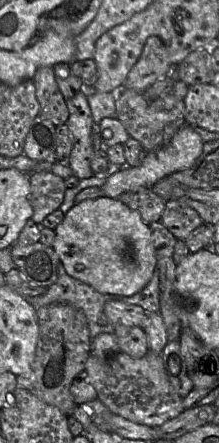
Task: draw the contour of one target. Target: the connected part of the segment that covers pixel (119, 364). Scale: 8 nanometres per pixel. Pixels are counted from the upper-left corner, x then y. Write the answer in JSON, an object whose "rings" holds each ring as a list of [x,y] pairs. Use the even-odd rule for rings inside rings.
{"rings":[[[148,351],[141,357],[135,358],[124,352],[101,358],[90,354],[85,364],[87,381],[96,390],[98,399],[114,414],[120,415],[132,422],[159,427],[168,420],[183,412],[183,398],[174,390],[164,370],[161,354]]]}

